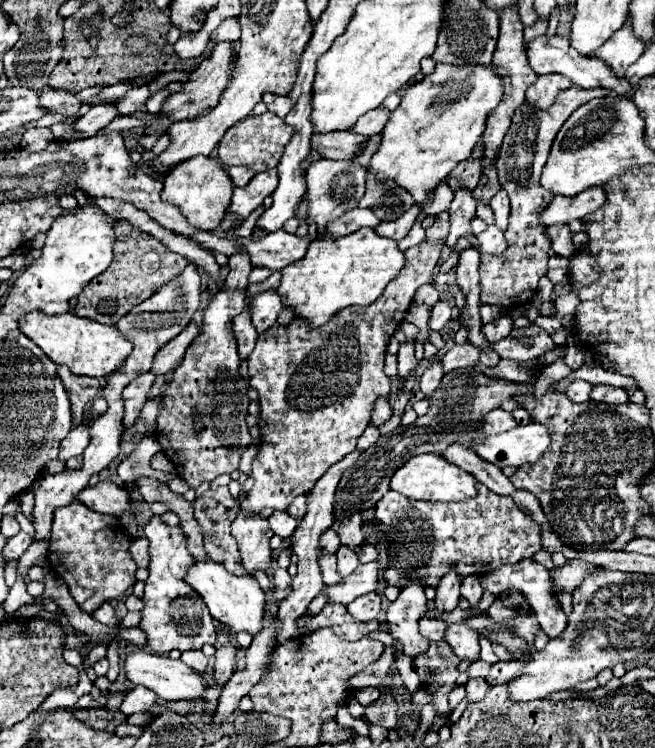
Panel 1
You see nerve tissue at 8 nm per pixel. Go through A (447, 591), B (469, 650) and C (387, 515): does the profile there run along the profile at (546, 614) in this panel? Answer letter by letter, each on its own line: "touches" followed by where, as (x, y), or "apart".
A: apart
B: apart
C: touches (506, 564)

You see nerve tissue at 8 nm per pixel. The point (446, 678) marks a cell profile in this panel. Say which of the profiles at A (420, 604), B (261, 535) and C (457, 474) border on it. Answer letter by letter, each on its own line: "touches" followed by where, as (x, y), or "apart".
A: touches (424, 652)
B: apart
C: apart

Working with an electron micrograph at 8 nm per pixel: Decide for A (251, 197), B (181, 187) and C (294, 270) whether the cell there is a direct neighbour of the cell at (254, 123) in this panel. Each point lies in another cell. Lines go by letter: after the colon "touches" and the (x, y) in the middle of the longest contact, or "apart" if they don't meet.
A: touches (266, 171)
B: touches (219, 160)
C: apart

